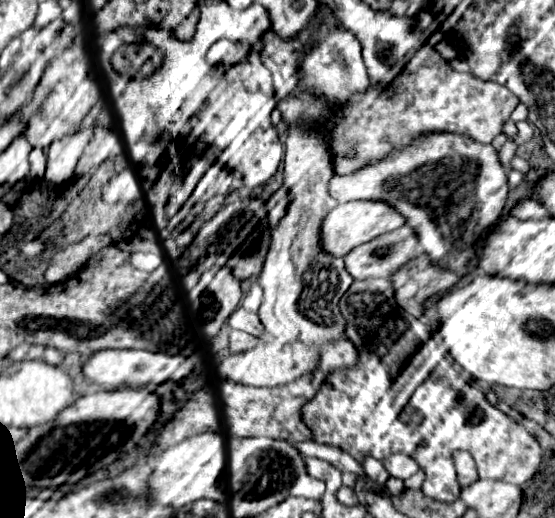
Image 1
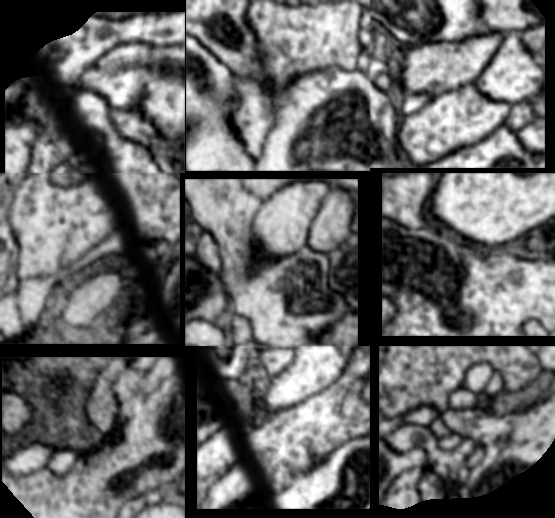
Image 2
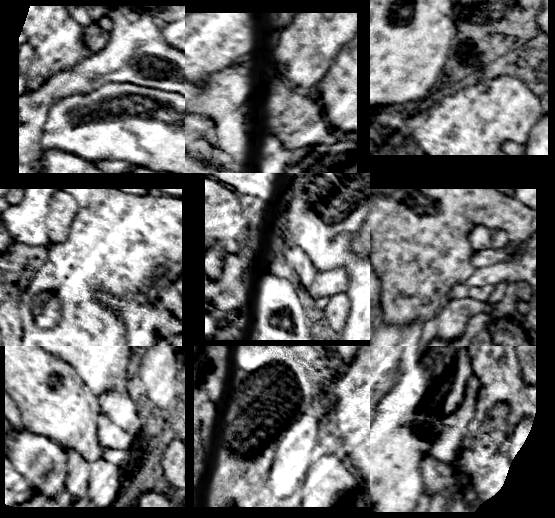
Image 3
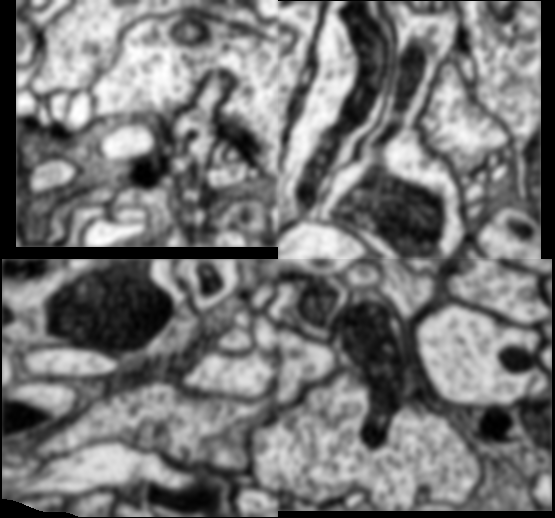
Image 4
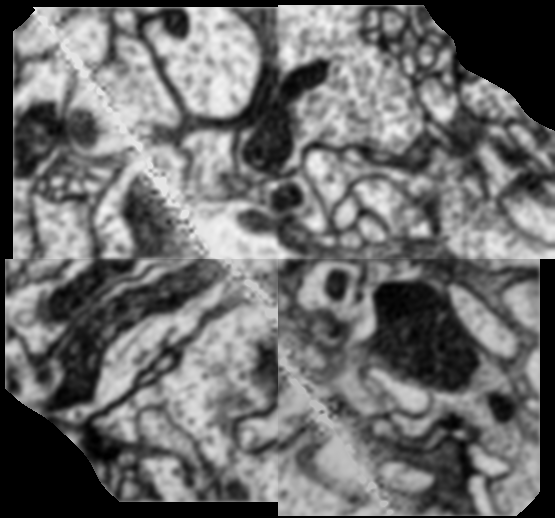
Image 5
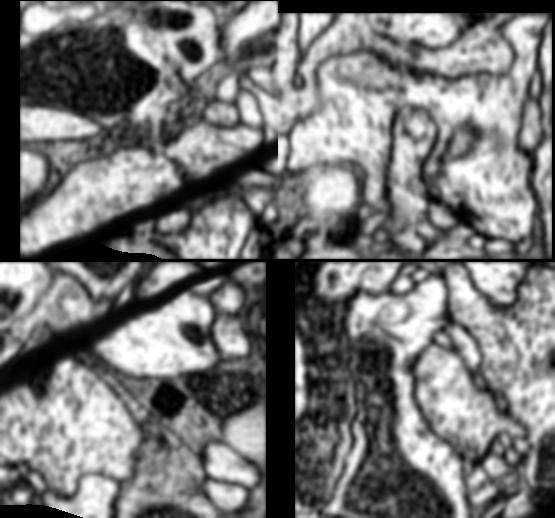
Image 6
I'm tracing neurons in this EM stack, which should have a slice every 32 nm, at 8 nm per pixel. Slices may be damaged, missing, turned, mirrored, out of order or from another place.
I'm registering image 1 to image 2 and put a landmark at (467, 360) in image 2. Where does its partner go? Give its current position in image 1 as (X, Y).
(400, 446)

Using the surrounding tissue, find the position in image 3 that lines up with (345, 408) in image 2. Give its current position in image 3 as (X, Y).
(383, 339)

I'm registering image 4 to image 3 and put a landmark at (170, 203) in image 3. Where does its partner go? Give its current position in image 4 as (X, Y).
(279, 136)

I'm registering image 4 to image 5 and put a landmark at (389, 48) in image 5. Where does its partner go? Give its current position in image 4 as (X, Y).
(328, 505)

